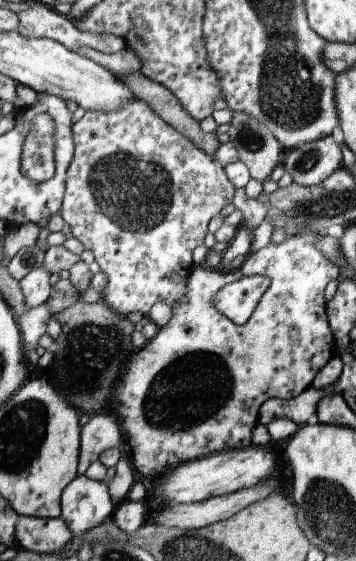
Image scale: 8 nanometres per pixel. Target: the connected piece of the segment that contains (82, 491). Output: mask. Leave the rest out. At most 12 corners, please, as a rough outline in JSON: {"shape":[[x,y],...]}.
{"shape":[[77,476],[61,501],[74,536],[113,517],[105,481]]}

